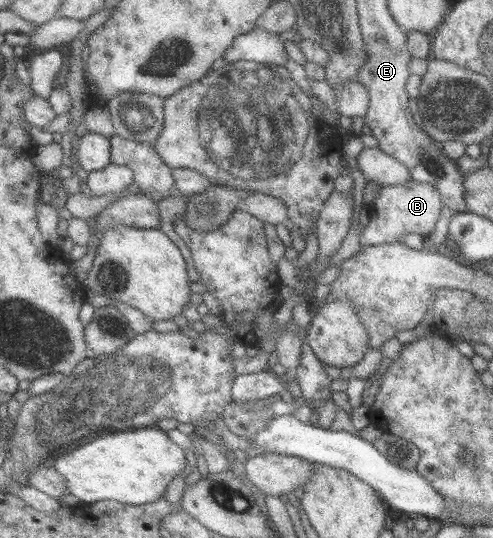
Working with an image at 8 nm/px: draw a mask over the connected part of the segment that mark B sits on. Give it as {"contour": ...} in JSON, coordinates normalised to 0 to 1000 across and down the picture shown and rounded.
{"contour":[[[832,335],[815,344],[775,346],[767,366],[748,381],[746,414],[728,433],[728,450],[734,457],[761,457],[807,450],[809,439],[819,433],[872,435],[897,385],[897,370],[876,344]]]}

